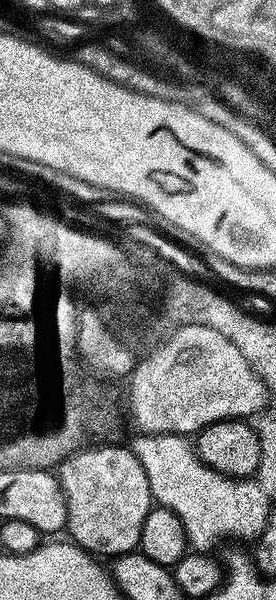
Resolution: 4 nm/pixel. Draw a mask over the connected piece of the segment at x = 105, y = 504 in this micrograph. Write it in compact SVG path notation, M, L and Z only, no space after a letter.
M119 446L84 447L59 465L67 502L68 539L97 558L116 558L134 551L141 543L143 522L147 522L147 514L155 504L139 459L128 447L115 447Z

